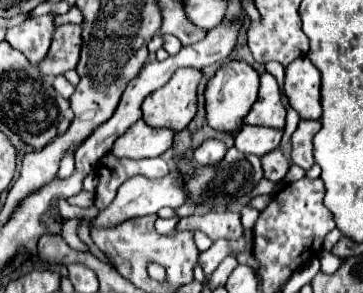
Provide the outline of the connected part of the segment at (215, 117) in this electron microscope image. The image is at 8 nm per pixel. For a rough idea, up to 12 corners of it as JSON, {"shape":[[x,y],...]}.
{"shape":[[224,63],[206,85],[206,121],[236,135],[258,99],[258,73]]}

